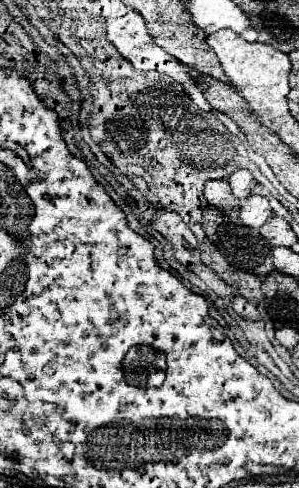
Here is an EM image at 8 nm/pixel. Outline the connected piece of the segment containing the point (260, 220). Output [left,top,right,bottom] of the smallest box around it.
[240,194,274,228]

